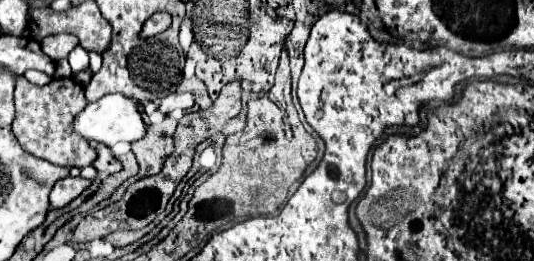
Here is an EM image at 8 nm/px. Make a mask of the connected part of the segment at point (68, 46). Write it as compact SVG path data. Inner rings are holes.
M68 33L57 34L54 35L54 37L46 37L46 39L42 41L42 49L44 49L54 61L64 59L76 45L78 45L78 39Z

